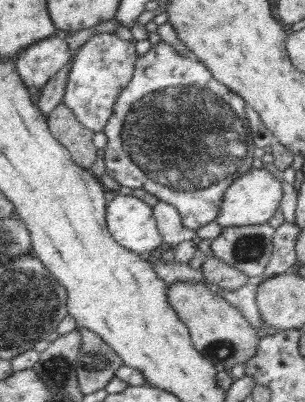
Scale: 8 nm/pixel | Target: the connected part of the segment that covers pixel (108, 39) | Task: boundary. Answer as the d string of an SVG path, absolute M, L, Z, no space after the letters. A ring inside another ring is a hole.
M115 33L94 34L89 40L72 51L68 63L69 77L62 102L72 109L75 117L94 133L105 127L113 113L113 105L121 91L131 81L137 61L135 44L119 38Z

